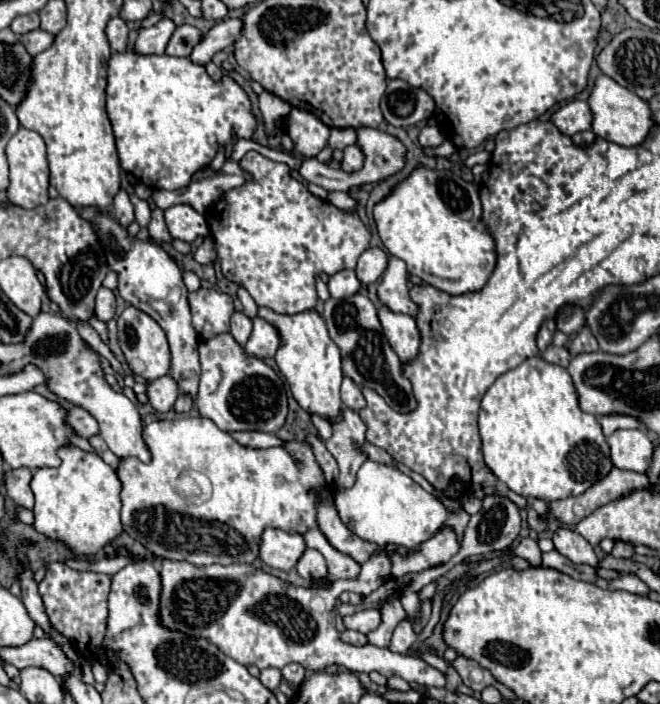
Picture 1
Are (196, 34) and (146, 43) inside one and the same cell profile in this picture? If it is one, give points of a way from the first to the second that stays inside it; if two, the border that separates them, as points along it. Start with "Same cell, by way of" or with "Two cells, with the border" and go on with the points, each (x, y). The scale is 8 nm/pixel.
Two cells, with the border (165, 54), (166, 47), (168, 46), (168, 43), (170, 42), (170, 39), (172, 38), (172, 35), (174, 34), (176, 27), (178, 26), (178, 23)

